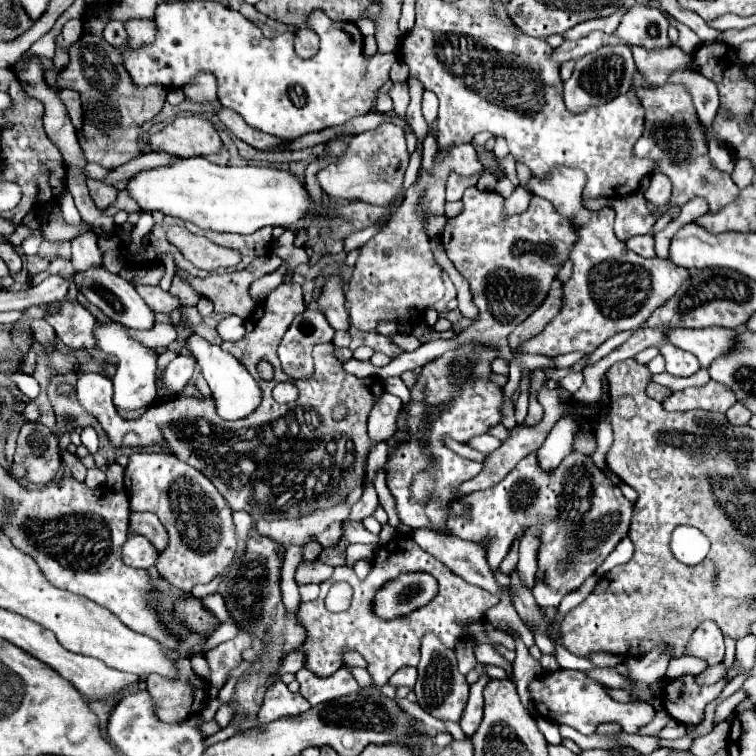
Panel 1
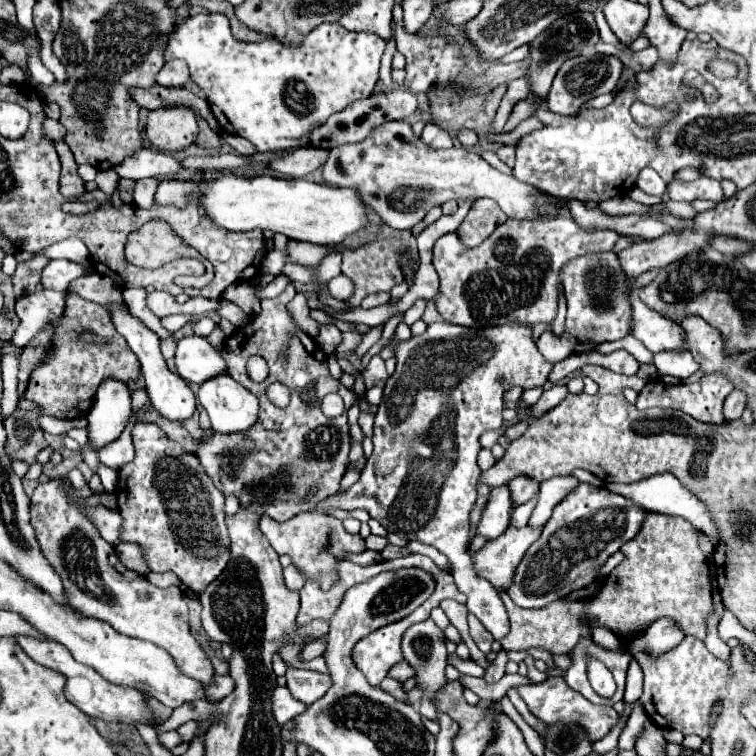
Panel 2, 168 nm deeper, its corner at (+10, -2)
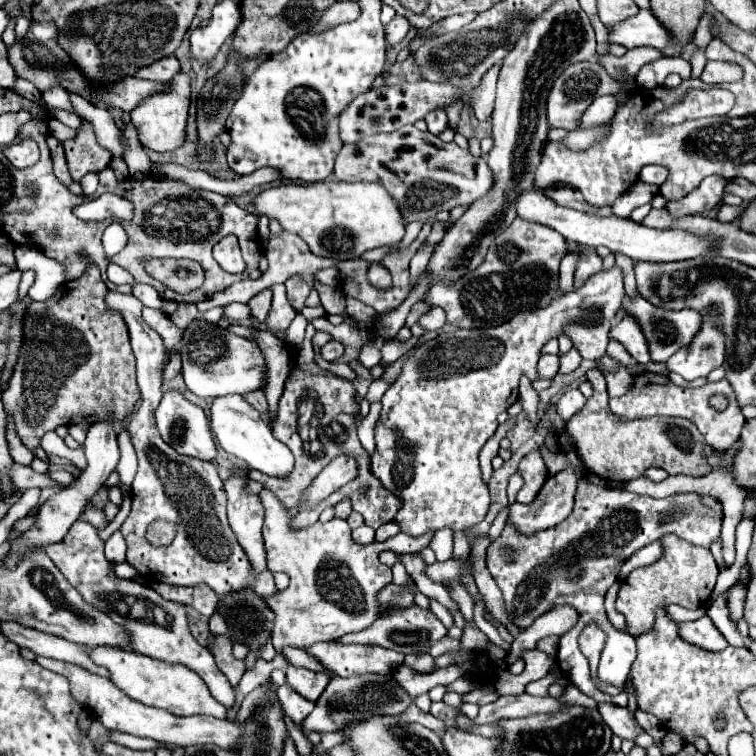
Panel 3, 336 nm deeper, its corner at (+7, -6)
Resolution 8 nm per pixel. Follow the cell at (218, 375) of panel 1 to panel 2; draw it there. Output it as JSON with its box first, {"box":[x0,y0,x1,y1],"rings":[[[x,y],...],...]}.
{"box":[198,375,258,433],"rings":[[[230,375],[214,377],[200,385],[198,401],[208,411],[216,433],[248,431],[258,419],[258,399]]]}

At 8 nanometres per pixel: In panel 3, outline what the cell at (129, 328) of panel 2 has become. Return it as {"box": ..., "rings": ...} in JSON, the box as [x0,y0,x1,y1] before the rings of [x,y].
{"box":[155,389,217,461],"rings":[[[167,389],[163,393],[163,399],[161,399],[161,403],[155,411],[155,419],[157,419],[157,427],[159,427],[159,433],[161,433],[163,441],[169,443],[171,447],[175,447],[175,451],[179,451],[183,455],[203,459],[203,461],[213,461],[215,459],[217,447],[215,447],[215,441],[211,437],[207,417],[205,417],[203,409],[199,405],[187,401],[181,391]]]}

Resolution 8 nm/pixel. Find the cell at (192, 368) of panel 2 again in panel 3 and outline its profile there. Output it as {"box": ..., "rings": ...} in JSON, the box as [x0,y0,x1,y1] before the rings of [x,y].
{"box":[181,319,265,399],"rings":[[[193,319],[187,325],[181,343],[181,361],[183,377],[189,391],[199,397],[215,399],[229,393],[247,393],[265,385],[265,363],[259,347],[245,337],[237,337],[227,329],[221,329],[203,319]]]}

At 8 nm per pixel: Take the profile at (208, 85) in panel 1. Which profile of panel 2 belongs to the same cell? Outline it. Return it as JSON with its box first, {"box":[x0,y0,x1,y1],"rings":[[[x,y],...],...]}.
{"box":[156,59,190,87],"rings":[[[180,59],[166,61],[164,67],[160,69],[160,73],[156,75],[156,83],[164,85],[164,87],[184,87],[188,79],[190,79],[188,65]]]}

